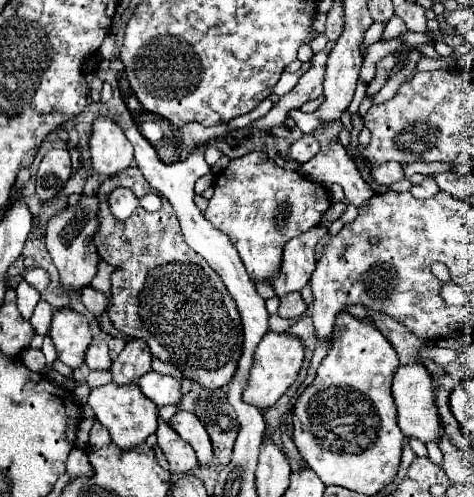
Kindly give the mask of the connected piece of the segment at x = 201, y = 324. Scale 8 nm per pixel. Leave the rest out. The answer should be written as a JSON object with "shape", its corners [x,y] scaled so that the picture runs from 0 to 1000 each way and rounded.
{"shape":[[[270,336],[253,352],[228,356],[211,380],[211,425],[207,425],[207,465],[198,469],[198,493],[219,525],[241,537],[236,549],[236,610],[224,622],[232,650],[270,678],[295,678],[312,690],[316,710],[346,730],[359,730],[384,746],[384,755],[401,767],[422,771],[435,783],[468,783],[477,779],[502,734],[502,718],[511,710],[511,650],[502,626],[494,622],[494,606],[477,586],[460,549],[409,505],[392,493],[376,441],[359,421],[350,396],[342,396],[342,416],[329,429],[312,429],[304,416],[291,416],[270,441],[245,441],[228,421],[228,388],[241,376],[270,376],[287,396],[304,396],[325,388],[316,372],[308,372],[291,336]]]}

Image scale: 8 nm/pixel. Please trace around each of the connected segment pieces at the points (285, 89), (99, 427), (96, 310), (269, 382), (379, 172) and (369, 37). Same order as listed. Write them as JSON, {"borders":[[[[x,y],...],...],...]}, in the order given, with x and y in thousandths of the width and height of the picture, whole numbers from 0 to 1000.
{"borders":[[[[643,125],[637,129],[635,137],[622,147],[599,145],[586,167],[580,171],[574,187],[595,193],[612,185],[633,159],[633,155],[656,135],[656,125]]],[[[198,851],[194,867],[190,867],[190,883],[186,883],[186,899],[224,899],[232,895],[232,875],[224,867],[224,859],[215,851]]],[[[181,577],[177,586],[171,588],[173,610],[181,614],[181,622],[194,634],[211,634],[224,618],[224,594],[203,586],[198,577]]],[[[565,666],[536,706],[536,734],[527,742],[527,767],[511,795],[515,807],[527,815],[544,815],[549,823],[574,819],[603,791],[603,783],[624,767],[637,738],[637,722],[641,722],[641,698],[629,678],[612,670]]],[[[814,328],[814,332],[785,336],[785,356],[802,372],[827,372],[827,368],[852,360],[852,340],[844,328]]],[[[787,46],[770,66],[766,89],[770,95],[797,85],[804,78],[812,56],[812,46]]]]}

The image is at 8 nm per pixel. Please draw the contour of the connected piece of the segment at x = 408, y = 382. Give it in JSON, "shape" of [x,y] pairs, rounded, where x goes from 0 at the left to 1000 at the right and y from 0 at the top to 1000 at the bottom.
{"shape":[[[857,734],[844,738],[831,751],[827,767],[827,799],[840,823],[840,859],[857,879],[882,883],[895,895],[903,891],[924,891],[937,875],[937,855],[924,835],[924,815],[920,815],[920,791],[916,791],[916,771],[911,755],[895,734]]]}

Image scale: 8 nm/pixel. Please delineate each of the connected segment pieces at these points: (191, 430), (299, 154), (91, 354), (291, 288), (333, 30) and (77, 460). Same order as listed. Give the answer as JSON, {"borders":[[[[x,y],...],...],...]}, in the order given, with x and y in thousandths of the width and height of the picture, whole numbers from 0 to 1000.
{"borders":[[[[376,827],[363,843],[359,843],[359,855],[371,863],[371,871],[397,887],[414,915],[418,915],[418,936],[435,940],[451,915],[447,907],[447,887],[443,887],[443,875],[435,867],[435,859],[422,851],[422,843],[401,831],[401,827]]],[[[641,272],[612,296],[612,316],[629,328],[654,324],[671,308],[671,284],[658,272]]],[[[219,682],[194,686],[194,694],[181,706],[181,734],[190,742],[232,742],[236,722],[228,714],[228,694]]],[[[662,457],[650,469],[637,469],[624,481],[612,481],[608,493],[599,497],[599,517],[595,517],[595,541],[586,553],[586,565],[578,565],[578,586],[586,598],[633,586],[650,565],[654,553],[667,537],[662,521],[662,497],[667,489],[692,469],[688,457]]],[[[709,2],[705,14],[696,18],[692,26],[692,46],[688,46],[688,58],[684,58],[684,70],[692,74],[692,82],[709,82],[722,66],[722,2]]],[[[165,899],[152,903],[152,911],[139,928],[139,952],[148,956],[148,968],[156,968],[165,960],[194,960],[198,956],[198,944],[186,932],[186,920],[181,920],[177,903],[165,903]]]]}

